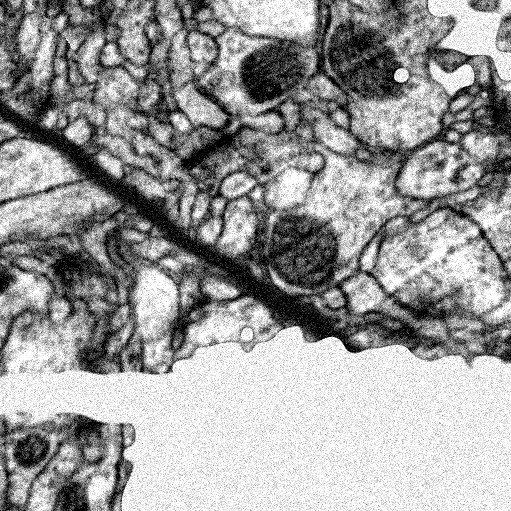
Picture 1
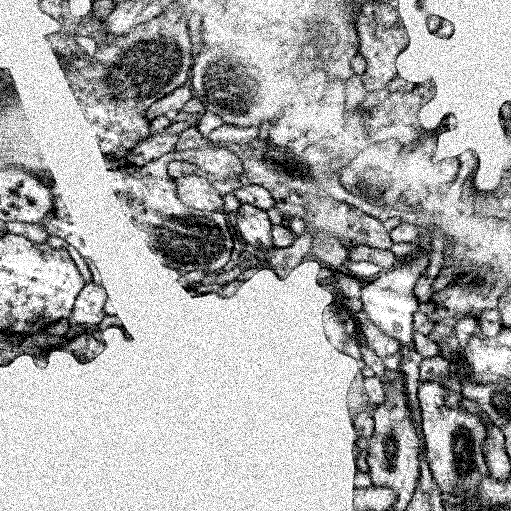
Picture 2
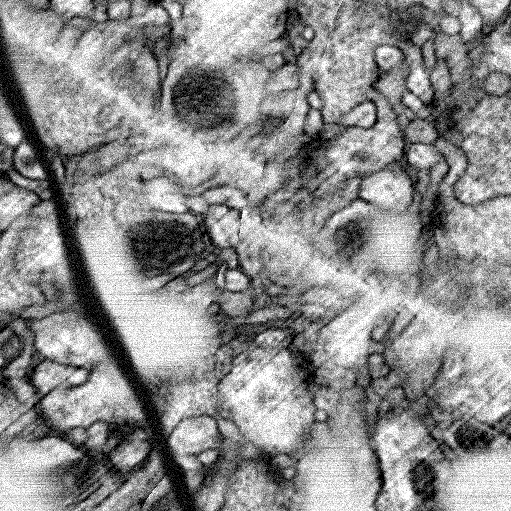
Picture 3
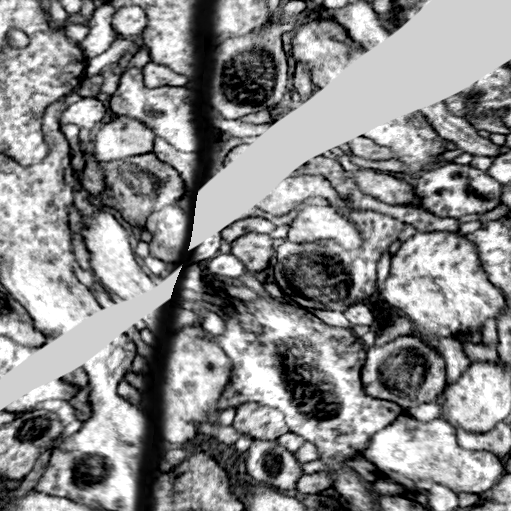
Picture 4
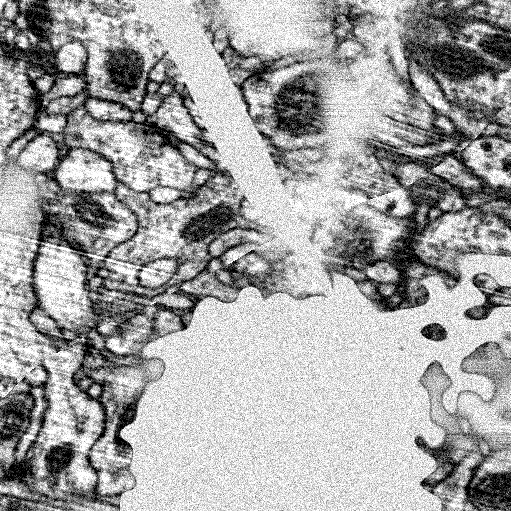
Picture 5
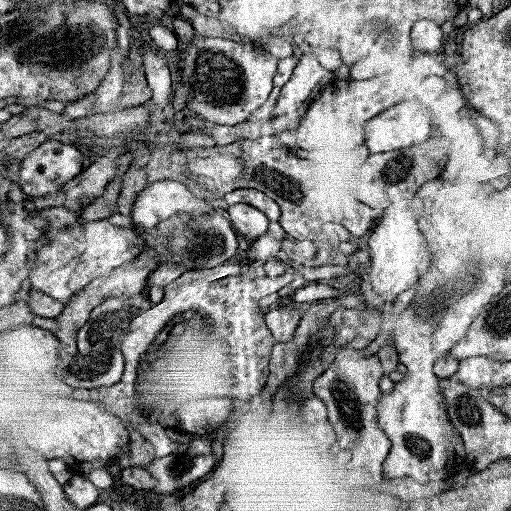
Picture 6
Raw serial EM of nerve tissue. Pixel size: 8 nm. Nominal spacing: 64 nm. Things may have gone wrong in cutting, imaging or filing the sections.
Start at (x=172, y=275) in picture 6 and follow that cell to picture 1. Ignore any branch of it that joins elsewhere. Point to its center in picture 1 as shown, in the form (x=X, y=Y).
(x=334, y=297)

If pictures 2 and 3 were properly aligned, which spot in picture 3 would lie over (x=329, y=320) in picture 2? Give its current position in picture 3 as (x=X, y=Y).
(x=283, y=363)

